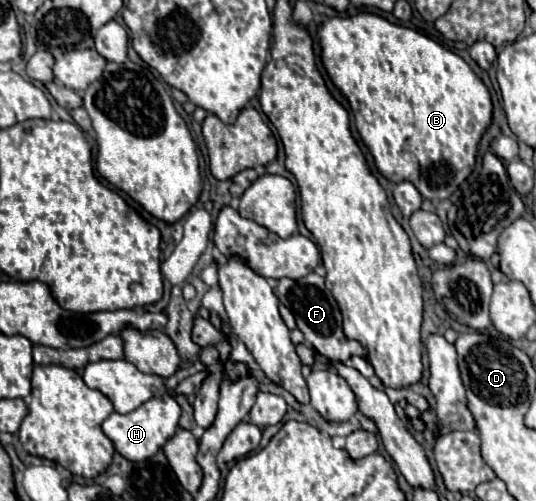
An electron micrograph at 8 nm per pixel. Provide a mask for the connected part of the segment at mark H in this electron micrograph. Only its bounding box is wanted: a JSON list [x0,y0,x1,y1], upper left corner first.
[102,394,180,462]

